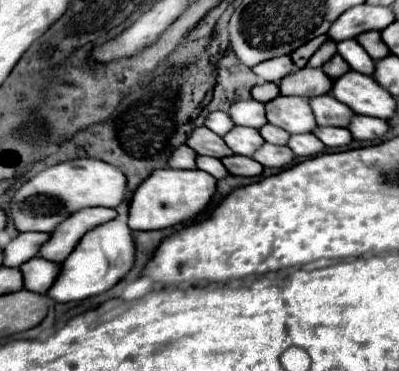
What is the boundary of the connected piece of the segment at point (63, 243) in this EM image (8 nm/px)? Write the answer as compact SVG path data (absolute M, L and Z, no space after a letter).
M97 207L97 209L83 209L81 213L73 213L73 217L65 219L65 223L53 231L51 239L41 247L39 255L63 263L73 253L73 249L77 247L77 243L83 239L85 233L113 219L117 219L115 209Z

